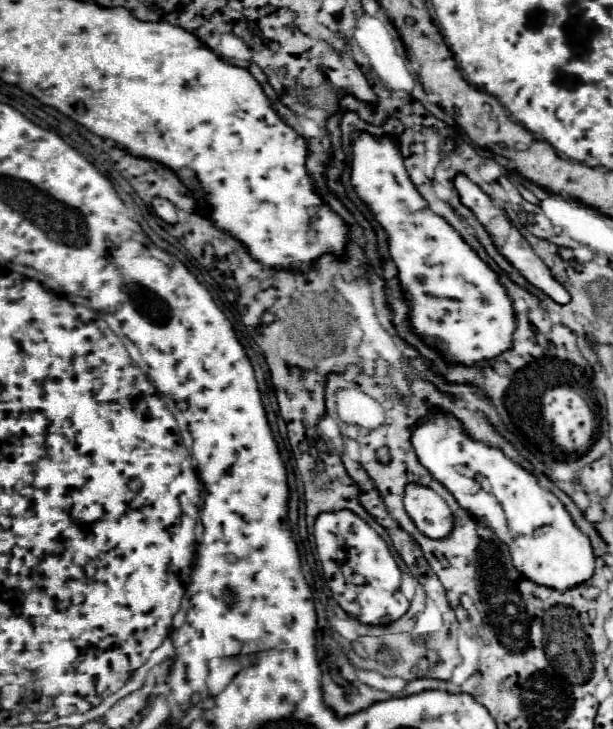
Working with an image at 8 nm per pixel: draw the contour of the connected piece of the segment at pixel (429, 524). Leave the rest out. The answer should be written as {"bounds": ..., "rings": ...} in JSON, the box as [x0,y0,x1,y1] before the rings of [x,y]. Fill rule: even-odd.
{"bounds":[404,484,452,538],"rings":[[[406,484],[404,506],[422,534],[430,538],[444,538],[452,532],[452,512],[432,488],[422,484]]]}

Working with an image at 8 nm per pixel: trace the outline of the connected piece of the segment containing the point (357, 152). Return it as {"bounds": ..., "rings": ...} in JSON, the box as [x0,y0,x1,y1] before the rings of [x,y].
{"bounds":[352,134,516,364],"rings":[[[360,134],[352,144],[352,154],[352,186],[390,234],[390,254],[398,266],[404,294],[412,302],[410,320],[416,334],[420,334],[426,342],[436,344],[450,362],[474,364],[508,350],[512,346],[512,332],[516,328],[510,296],[498,282],[498,276],[478,258],[478,254],[460,238],[460,234],[428,208],[426,200],[418,194],[408,178],[398,152],[398,142],[388,136],[378,140],[370,134]]]}

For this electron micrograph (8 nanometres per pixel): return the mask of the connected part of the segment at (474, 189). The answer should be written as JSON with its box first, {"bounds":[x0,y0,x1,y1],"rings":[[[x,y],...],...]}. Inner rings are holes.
{"bounds":[454,174,504,230],"rings":[[[458,174],[454,180],[456,192],[460,196],[460,202],[472,210],[472,214],[478,218],[478,222],[488,230],[492,220],[496,216],[502,216],[504,212],[500,208],[494,206],[494,202],[490,200],[488,194],[484,194],[480,190],[480,186],[476,186],[472,180],[468,180],[464,174]]]}

